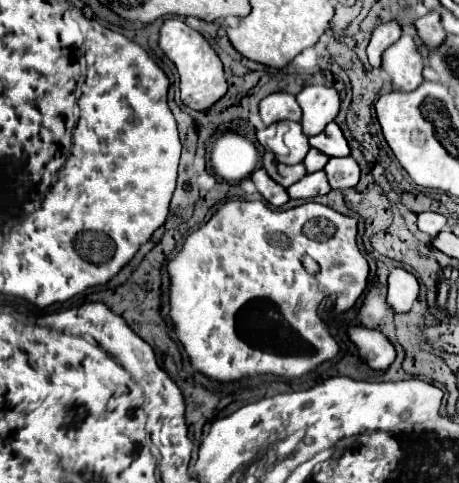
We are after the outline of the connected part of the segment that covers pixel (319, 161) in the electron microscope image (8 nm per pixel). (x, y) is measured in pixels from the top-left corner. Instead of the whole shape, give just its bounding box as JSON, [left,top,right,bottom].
[302,147,328,173]

